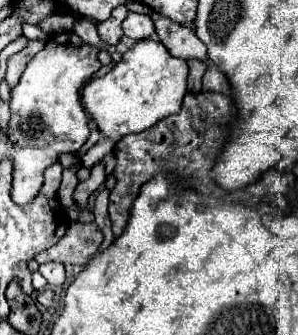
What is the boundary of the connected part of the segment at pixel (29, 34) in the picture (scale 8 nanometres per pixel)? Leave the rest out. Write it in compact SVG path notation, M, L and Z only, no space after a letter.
M24 23L23 35L30 40L45 40L49 39L49 34L43 32L36 26Z

